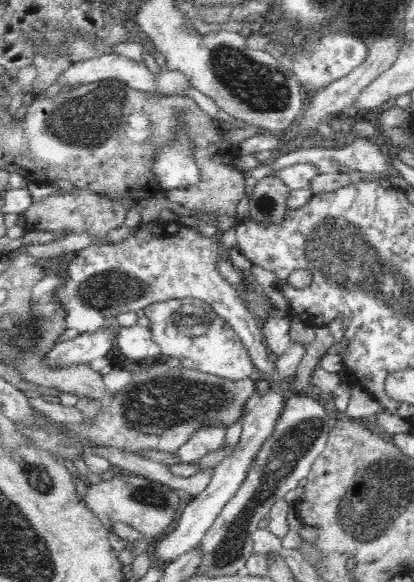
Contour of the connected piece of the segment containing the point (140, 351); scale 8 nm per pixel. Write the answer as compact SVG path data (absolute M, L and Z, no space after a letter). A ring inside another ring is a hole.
M138 325L122 326L116 331L115 345L121 354L130 360L140 361L161 354L148 327Z

